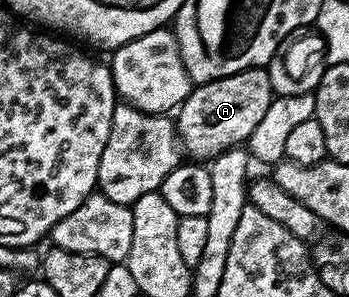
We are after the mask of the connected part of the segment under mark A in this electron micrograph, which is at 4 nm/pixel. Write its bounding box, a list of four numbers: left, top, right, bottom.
[175,66,275,160]

